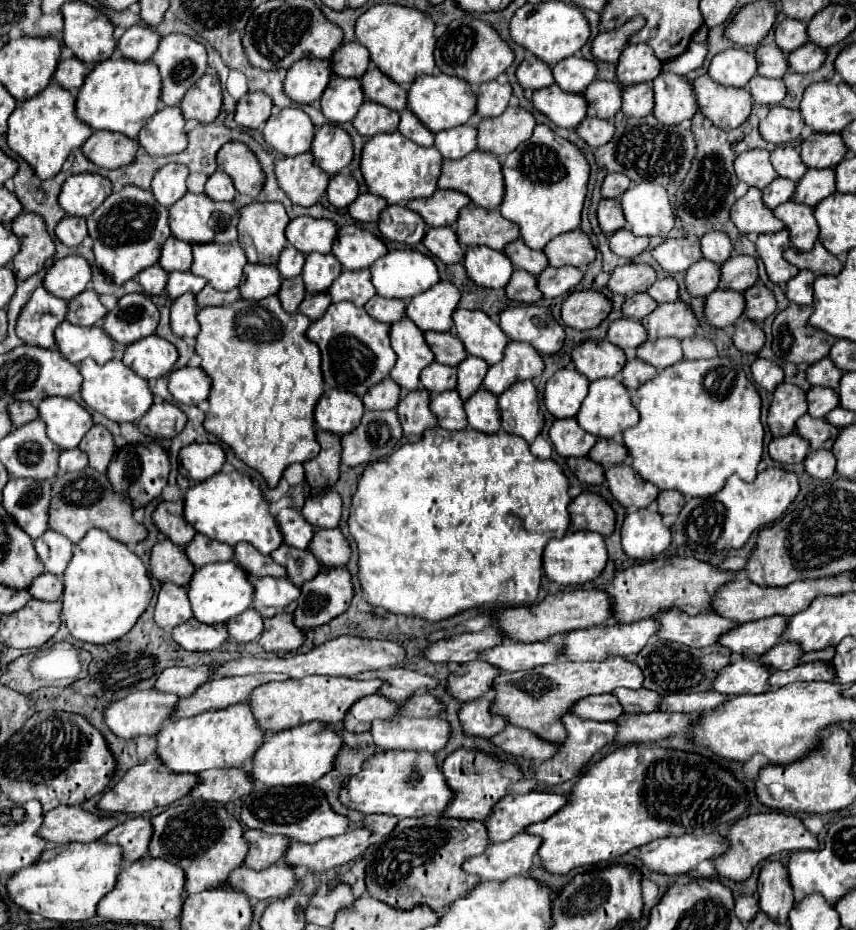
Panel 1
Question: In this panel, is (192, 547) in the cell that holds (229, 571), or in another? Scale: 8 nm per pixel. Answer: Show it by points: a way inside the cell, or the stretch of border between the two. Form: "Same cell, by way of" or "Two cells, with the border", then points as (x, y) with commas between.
Two cells, with the border (196, 569), (202, 568), (203, 566), (215, 562), (228, 562), (229, 560), (233, 559)

